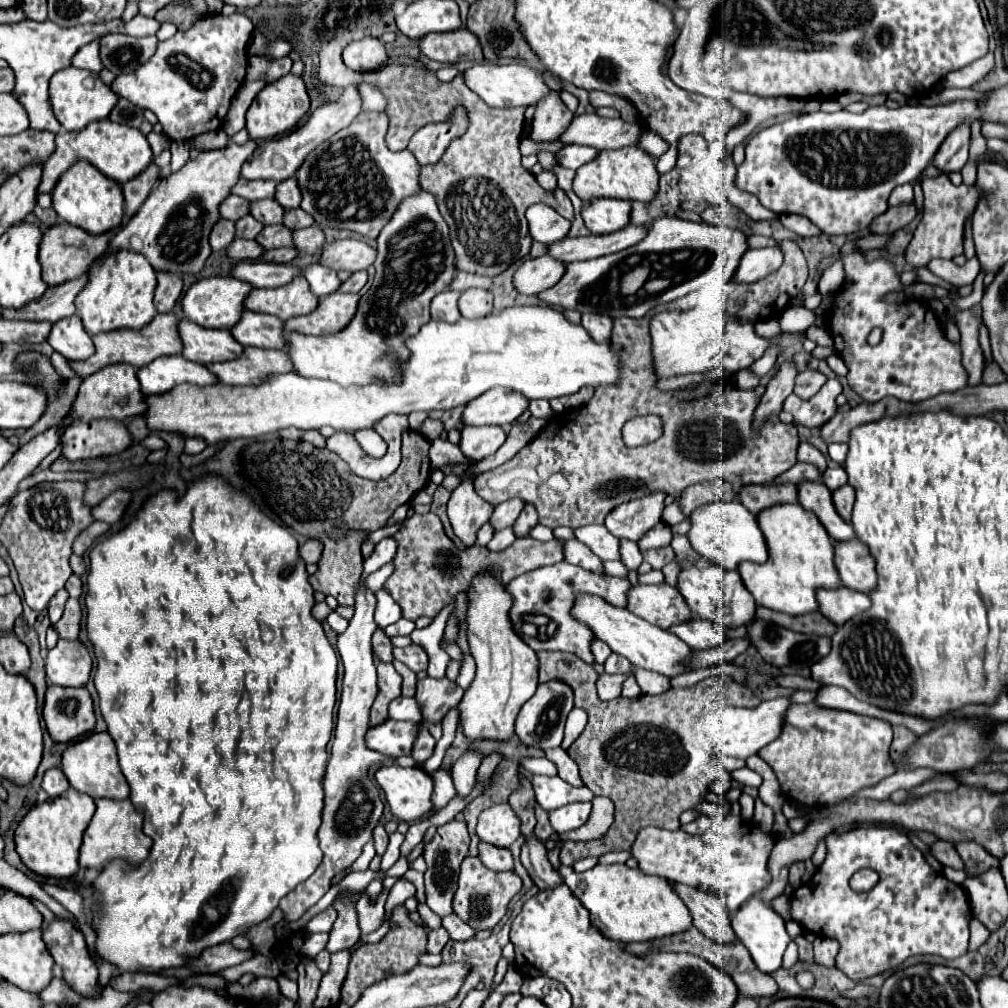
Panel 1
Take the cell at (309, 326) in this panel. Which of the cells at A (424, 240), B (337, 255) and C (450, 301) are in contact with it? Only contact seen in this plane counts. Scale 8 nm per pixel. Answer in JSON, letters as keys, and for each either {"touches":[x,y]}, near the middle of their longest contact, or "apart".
{"A":{"touches":[329,333]},"B":"apart","C":"apart"}

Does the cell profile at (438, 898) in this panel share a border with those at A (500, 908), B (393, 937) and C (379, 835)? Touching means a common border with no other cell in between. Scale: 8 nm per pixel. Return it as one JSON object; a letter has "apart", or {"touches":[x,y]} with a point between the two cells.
{"A":{"touches":[456,888]},"B":"apart","C":"apart"}

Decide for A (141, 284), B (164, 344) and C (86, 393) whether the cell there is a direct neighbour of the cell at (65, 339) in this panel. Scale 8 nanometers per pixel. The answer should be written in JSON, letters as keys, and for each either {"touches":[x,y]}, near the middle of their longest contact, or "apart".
{"A":{"touches":[82,324]},"B":{"touches":[89,355]},"C":"apart"}

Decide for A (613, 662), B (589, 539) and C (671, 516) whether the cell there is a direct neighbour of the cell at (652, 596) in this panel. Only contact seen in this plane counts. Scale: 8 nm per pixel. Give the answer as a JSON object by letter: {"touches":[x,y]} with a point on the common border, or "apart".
{"A":"apart","B":"apart","C":"apart"}

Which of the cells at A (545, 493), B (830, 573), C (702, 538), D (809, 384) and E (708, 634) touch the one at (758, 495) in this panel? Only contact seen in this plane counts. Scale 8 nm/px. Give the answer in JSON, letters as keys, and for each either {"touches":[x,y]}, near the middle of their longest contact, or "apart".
{"A":{"touches":[758,483]},"B":{"touches":[776,506]},"C":{"touches":[747,509]},"D":"apart","E":"apart"}

